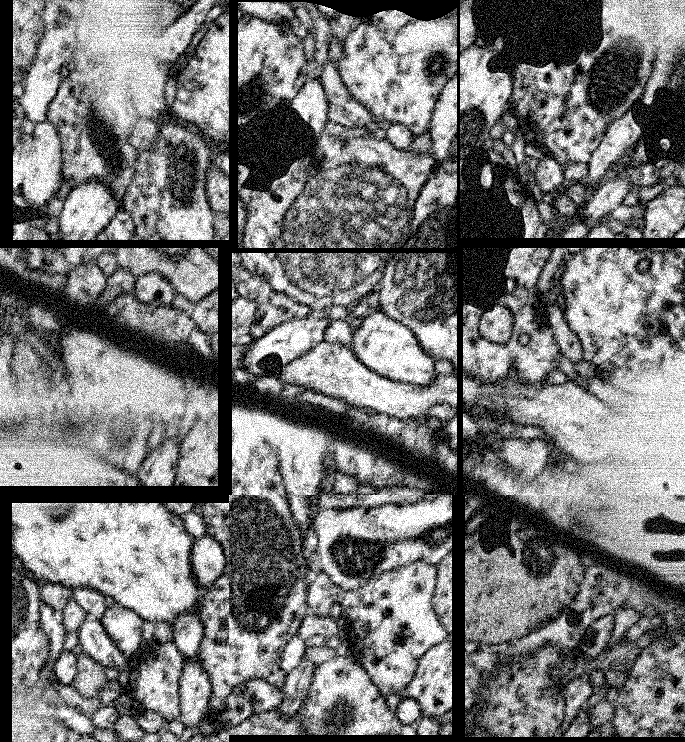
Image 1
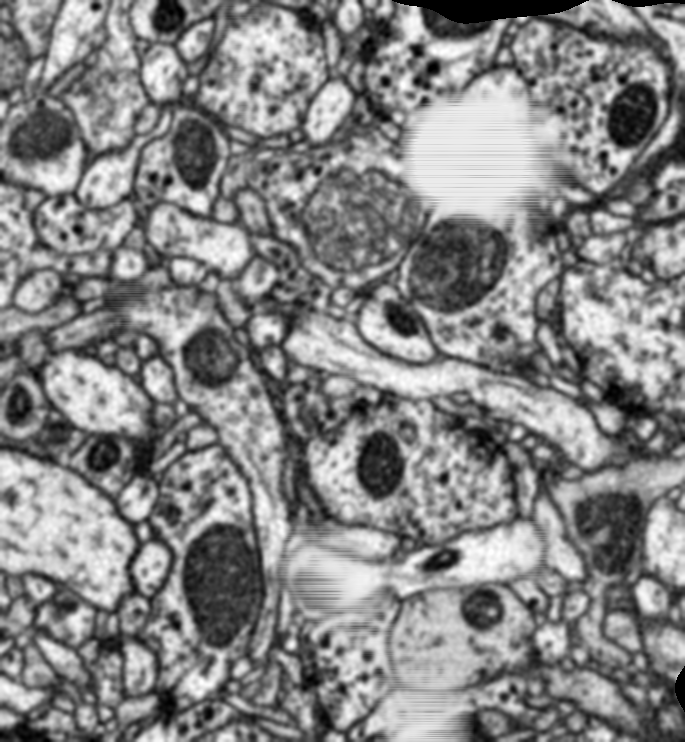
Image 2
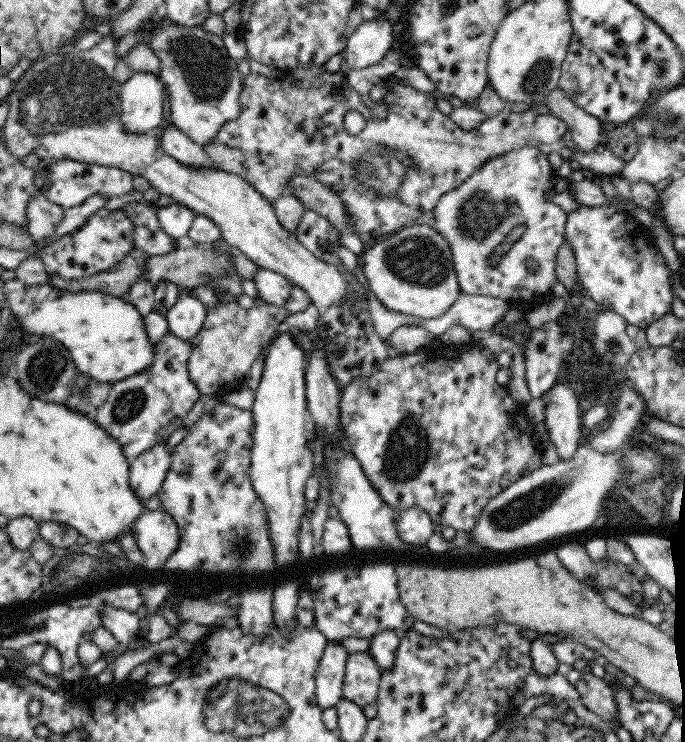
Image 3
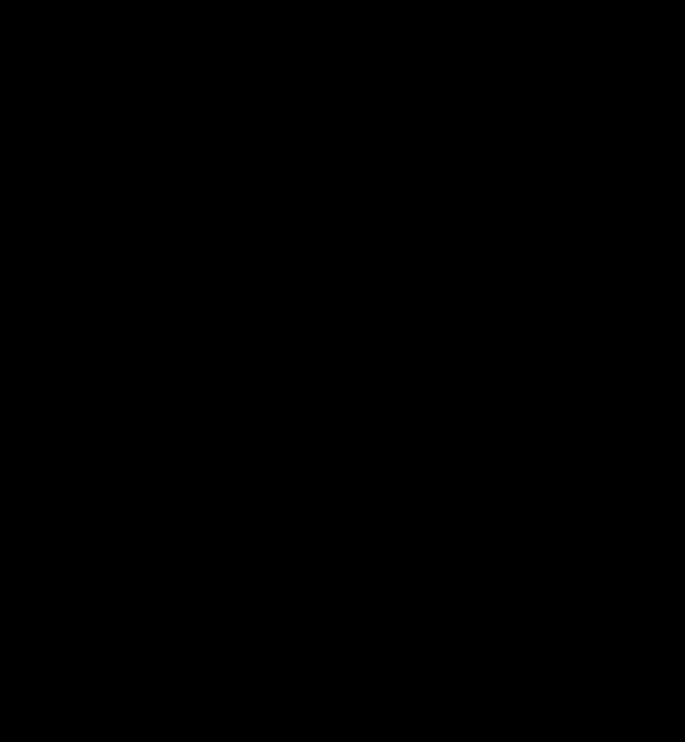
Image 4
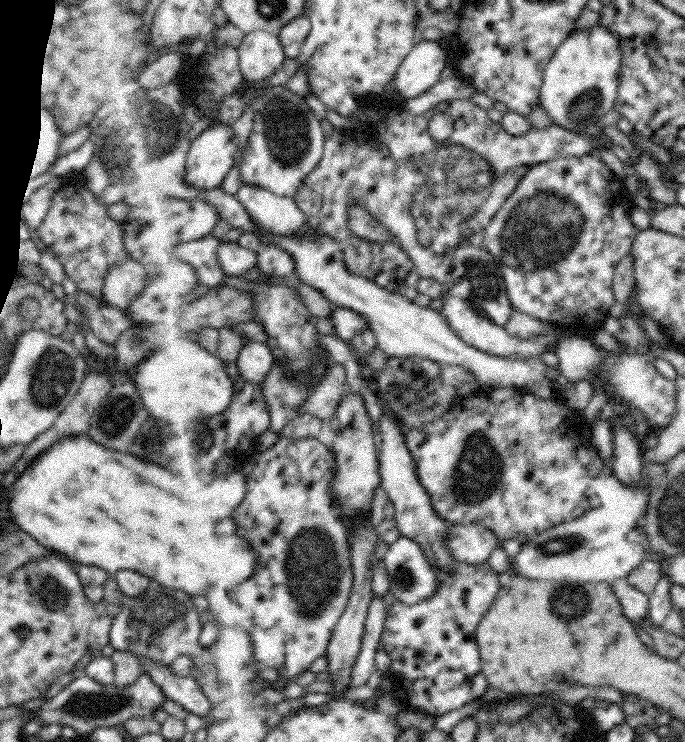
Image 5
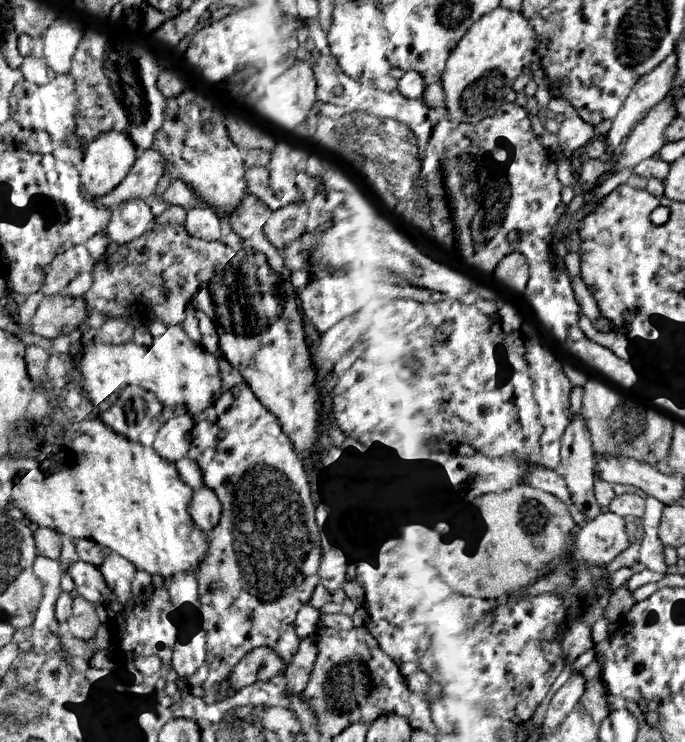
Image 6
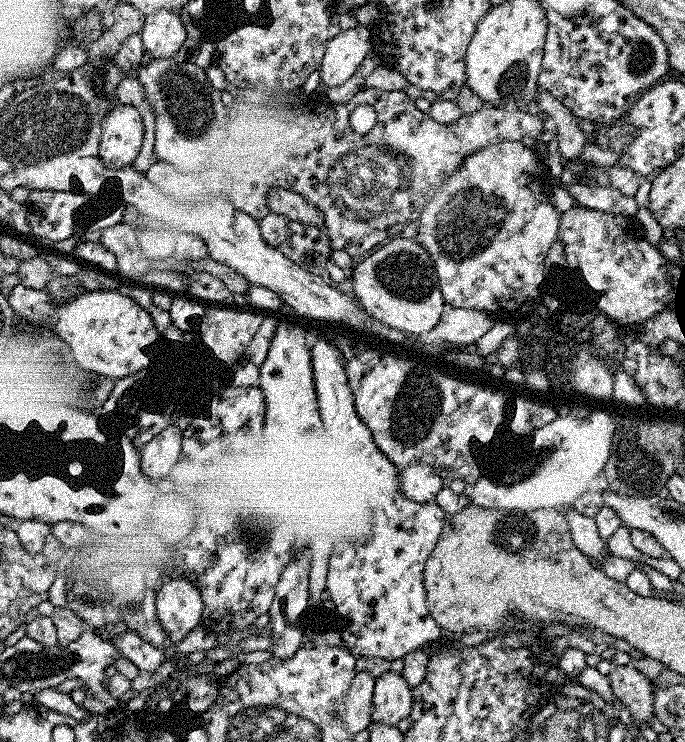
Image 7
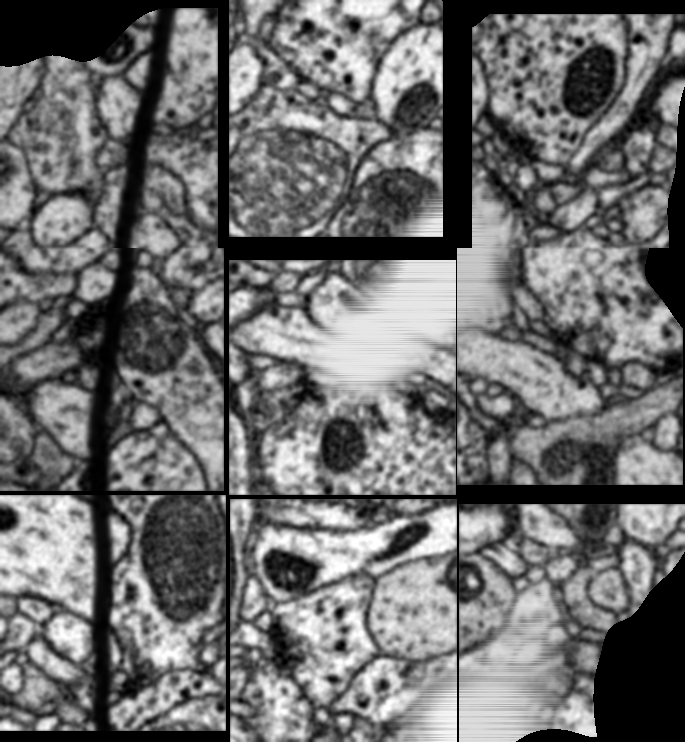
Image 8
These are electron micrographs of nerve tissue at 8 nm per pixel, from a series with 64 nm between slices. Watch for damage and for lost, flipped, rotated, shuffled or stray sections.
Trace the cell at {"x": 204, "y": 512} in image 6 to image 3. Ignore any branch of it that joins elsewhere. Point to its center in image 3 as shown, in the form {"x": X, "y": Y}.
{"x": 157, "y": 535}

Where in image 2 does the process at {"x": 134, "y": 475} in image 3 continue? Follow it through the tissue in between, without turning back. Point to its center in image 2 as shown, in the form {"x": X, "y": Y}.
{"x": 136, "y": 501}

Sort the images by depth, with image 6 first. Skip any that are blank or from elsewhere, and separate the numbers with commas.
6, 1, 8, 2, 5, 7, 3

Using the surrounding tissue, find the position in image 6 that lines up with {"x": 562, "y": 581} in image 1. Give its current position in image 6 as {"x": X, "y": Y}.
{"x": 557, "y": 540}

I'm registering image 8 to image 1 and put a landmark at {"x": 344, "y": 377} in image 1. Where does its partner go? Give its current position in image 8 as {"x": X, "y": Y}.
{"x": 308, "y": 340}

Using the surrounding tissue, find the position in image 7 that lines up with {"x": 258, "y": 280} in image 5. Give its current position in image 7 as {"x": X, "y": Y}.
{"x": 175, "y": 261}

